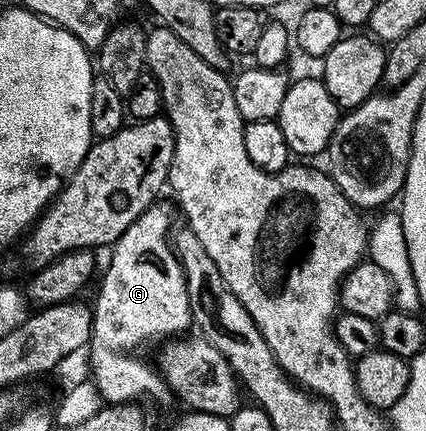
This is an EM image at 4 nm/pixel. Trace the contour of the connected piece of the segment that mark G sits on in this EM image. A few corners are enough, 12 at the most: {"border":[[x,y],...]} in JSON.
{"border":[[152,203],[111,247],[92,311],[108,404],[160,402],[132,354],[193,325],[172,210]]}

